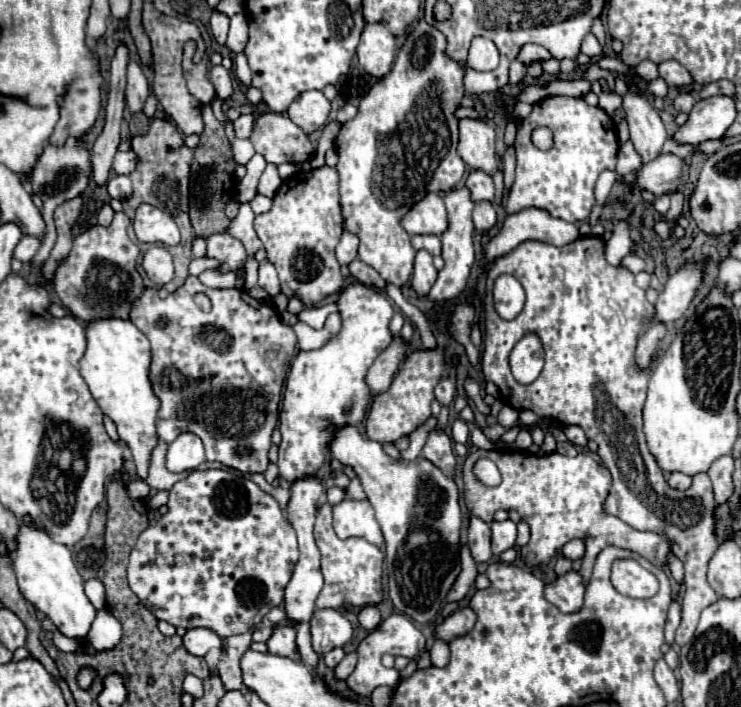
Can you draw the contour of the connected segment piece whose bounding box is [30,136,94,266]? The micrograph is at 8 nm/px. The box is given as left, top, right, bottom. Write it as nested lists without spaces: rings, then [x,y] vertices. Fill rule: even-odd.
[[[66,138],[66,142],[62,146],[54,146],[54,144],[48,144],[44,148],[44,154],[40,156],[36,168],[32,170],[30,174],[30,182],[32,182],[32,188],[34,188],[34,194],[38,198],[42,198],[44,202],[44,222],[46,222],[46,234],[42,238],[42,246],[38,250],[38,254],[32,258],[32,264],[42,264],[48,256],[50,256],[50,250],[54,248],[54,242],[56,242],[56,226],[54,226],[54,220],[52,220],[52,214],[54,214],[54,208],[60,206],[62,202],[66,200],[72,200],[76,196],[80,196],[88,184],[90,184],[90,174],[94,172],[94,166],[92,166],[92,148],[86,144],[84,138]]]

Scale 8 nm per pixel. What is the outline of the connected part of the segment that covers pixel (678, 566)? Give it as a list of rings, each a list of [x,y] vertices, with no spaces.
[[[672,552],[668,554],[668,568],[670,568],[672,576],[676,578],[676,582],[682,582],[682,578],[684,578],[684,566],[682,566],[682,562]]]

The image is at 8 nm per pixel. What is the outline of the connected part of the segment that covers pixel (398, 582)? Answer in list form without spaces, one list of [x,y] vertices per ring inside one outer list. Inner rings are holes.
[[[352,424],[334,428],[328,448],[332,458],[342,466],[354,468],[376,510],[376,520],[384,534],[388,594],[394,608],[418,624],[432,622],[448,590],[462,572],[458,564],[462,512],[454,480],[422,456],[412,462],[392,460],[380,444],[362,438],[360,430]],[[432,532],[438,536],[430,536]]]

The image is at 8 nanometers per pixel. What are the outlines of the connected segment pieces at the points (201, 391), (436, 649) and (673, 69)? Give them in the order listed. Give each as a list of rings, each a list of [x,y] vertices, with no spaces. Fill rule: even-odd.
[[[190,276],[182,288],[168,294],[166,300],[158,298],[158,290],[146,288],[142,296],[136,298],[136,304],[130,310],[130,320],[146,334],[152,344],[152,364],[150,364],[150,382],[154,386],[154,394],[160,400],[158,408],[158,438],[164,442],[172,442],[182,432],[192,432],[200,436],[206,450],[206,460],[220,462],[228,468],[238,472],[264,472],[268,466],[268,448],[272,444],[270,436],[278,422],[278,404],[280,404],[280,388],[286,376],[286,368],[290,360],[296,356],[296,334],[290,326],[280,322],[278,312],[254,300],[244,290],[210,290],[200,280]],[[202,292],[210,298],[212,310],[202,312],[194,304],[194,294]],[[158,320],[166,320],[164,326],[158,326]],[[268,352],[274,352],[274,360],[278,358],[276,366],[276,384],[272,376],[270,394],[250,378],[246,364],[248,358],[258,358]]]
[[[436,640],[430,648],[430,658],[432,658],[432,666],[442,668],[448,664],[450,658],[450,650],[448,650],[448,642],[446,640]]]
[[[666,60],[666,62],[658,64],[658,72],[666,80],[668,86],[686,86],[692,82],[690,72],[676,60]]]

